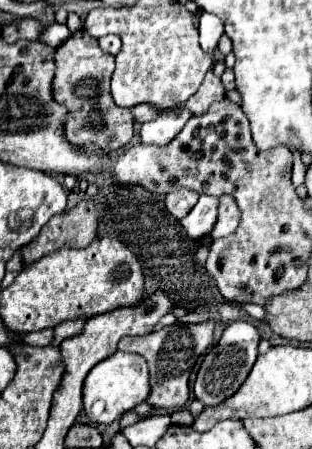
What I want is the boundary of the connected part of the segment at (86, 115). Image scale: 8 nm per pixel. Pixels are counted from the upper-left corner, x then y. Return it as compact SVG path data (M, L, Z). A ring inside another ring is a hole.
M79 30L75 34L69 36L67 42L63 42L57 50L55 50L55 80L51 84L55 102L67 106L67 120L63 124L63 132L67 136L69 144L75 146L85 146L95 144L99 150L103 152L115 152L119 148L123 148L131 138L133 138L133 116L129 108L121 108L113 102L111 98L111 90L109 90L109 82L111 82L111 74L115 70L115 58L109 52L103 52L99 48L99 42L89 36L85 30Z

